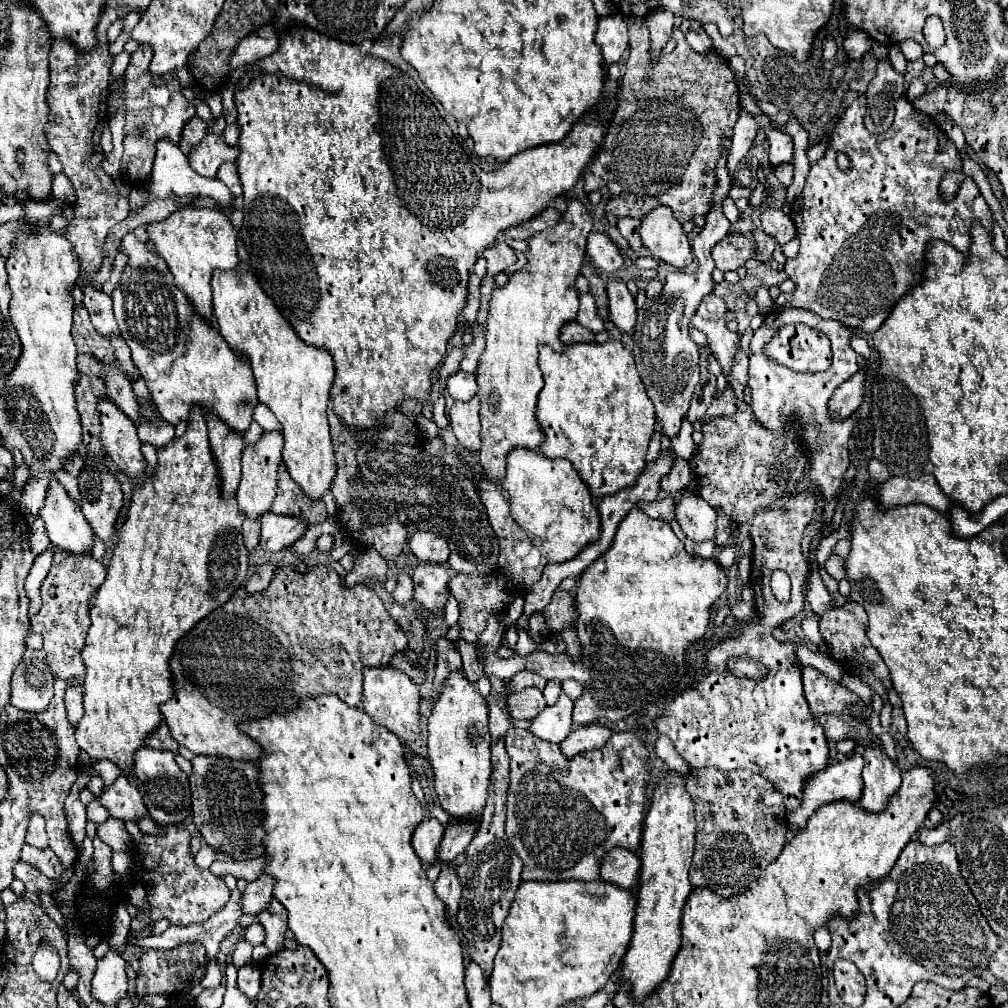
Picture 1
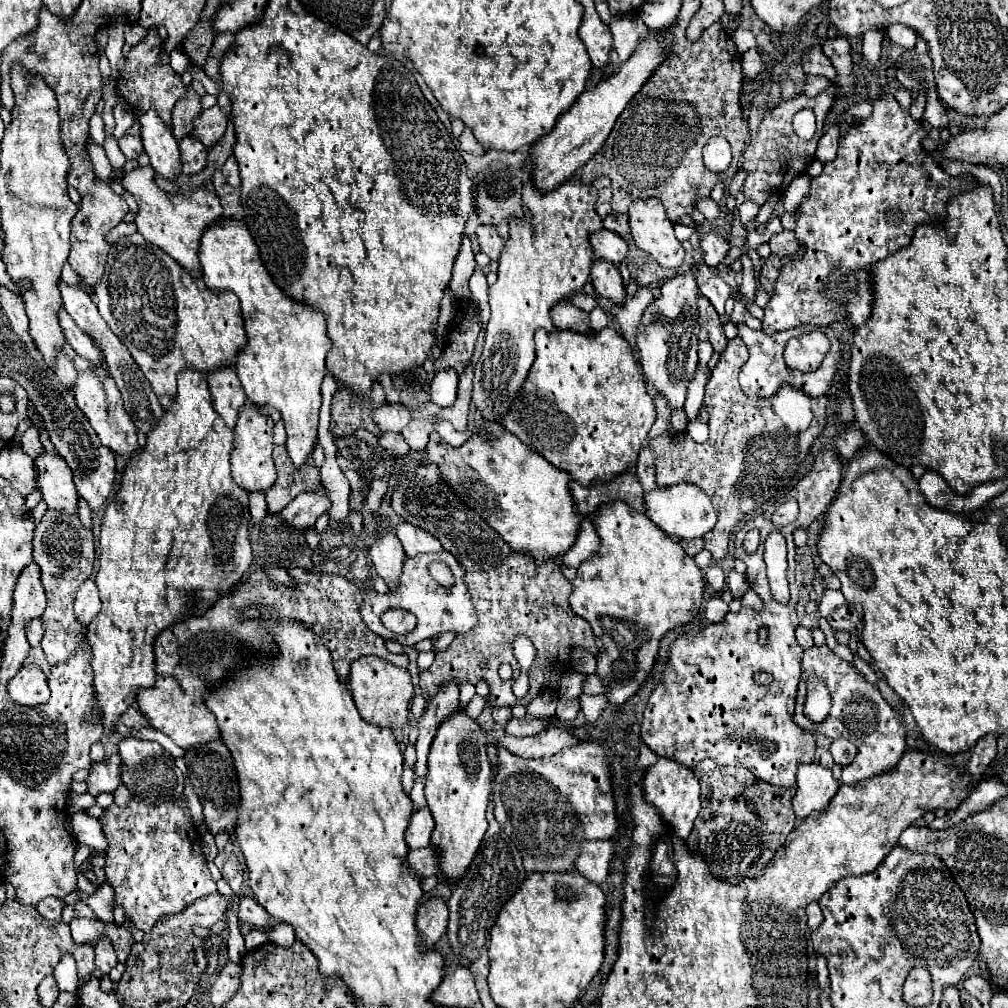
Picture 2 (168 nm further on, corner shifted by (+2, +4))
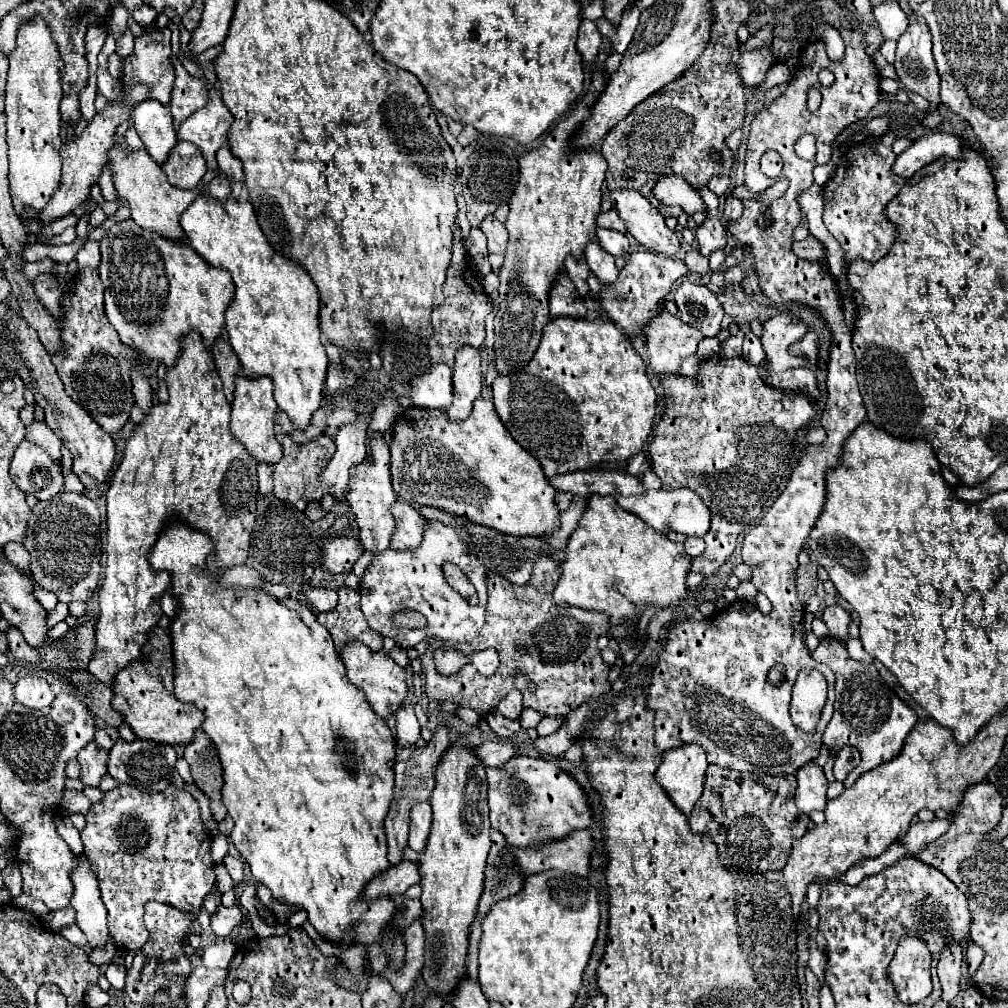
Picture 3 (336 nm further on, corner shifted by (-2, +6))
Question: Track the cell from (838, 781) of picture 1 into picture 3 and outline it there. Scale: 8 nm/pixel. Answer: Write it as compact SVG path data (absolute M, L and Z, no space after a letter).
M807 763L795 773L795 777L797 777L797 793L795 793L797 807L807 815L811 811L823 811L827 801L827 785L829 785L823 767Z

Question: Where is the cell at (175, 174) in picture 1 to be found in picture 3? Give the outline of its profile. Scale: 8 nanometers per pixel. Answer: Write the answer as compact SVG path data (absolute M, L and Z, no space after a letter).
M141 101L133 109L135 129L141 137L141 141L147 147L147 153L161 165L167 161L171 147L177 143L177 133L173 129L173 119L167 107L163 107L159 101Z

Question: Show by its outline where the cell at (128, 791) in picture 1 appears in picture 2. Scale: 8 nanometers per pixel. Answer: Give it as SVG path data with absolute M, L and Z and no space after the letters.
M113 753L111 757L105 757L103 761L97 761L91 765L89 769L89 777L85 779L87 783L87 791L97 797L99 793L113 793L119 785L119 765L121 765L121 757L117 753Z

